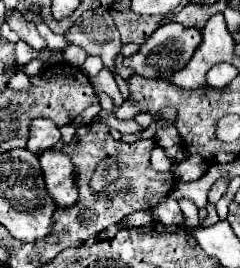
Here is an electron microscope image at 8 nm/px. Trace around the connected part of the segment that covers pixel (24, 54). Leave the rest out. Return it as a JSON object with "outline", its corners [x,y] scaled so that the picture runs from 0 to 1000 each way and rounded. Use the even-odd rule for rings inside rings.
{"outline":[[[83,153],[83,160],[67,168],[67,220],[75,220],[83,235],[117,235],[125,220],[150,220],[150,213],[175,213],[175,190],[133,183],[133,175],[108,168],[100,153]]]}

